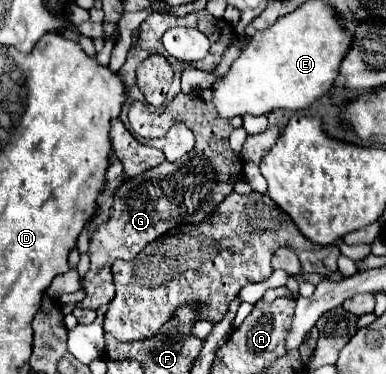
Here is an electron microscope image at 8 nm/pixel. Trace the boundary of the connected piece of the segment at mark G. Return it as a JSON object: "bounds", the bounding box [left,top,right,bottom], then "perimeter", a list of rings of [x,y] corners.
{"bounds":[76,90,244,310],"perimeter":[[[210,90],[178,94],[168,108],[174,116],[170,118],[168,114],[166,120],[184,122],[194,132],[196,146],[174,164],[162,162],[140,176],[126,178],[116,190],[112,216],[108,222],[102,222],[90,238],[90,270],[82,278],[86,296],[76,304],[78,308],[100,310],[108,306],[108,302],[114,298],[114,282],[110,282],[110,266],[114,260],[134,260],[146,244],[158,240],[168,230],[206,220],[214,212],[216,204],[234,192],[234,184],[240,180],[236,174],[244,174],[244,160],[230,148],[228,140],[232,130],[242,126],[242,118],[222,120],[210,104]]]}

